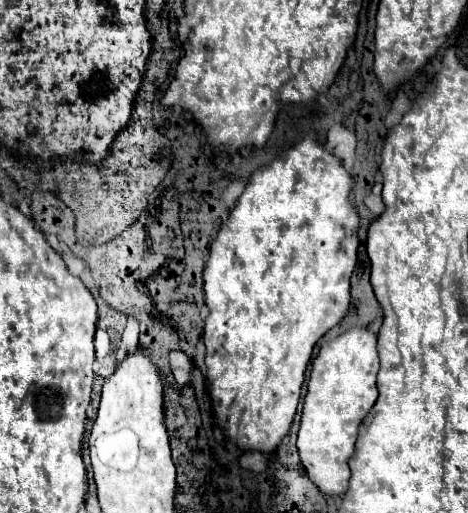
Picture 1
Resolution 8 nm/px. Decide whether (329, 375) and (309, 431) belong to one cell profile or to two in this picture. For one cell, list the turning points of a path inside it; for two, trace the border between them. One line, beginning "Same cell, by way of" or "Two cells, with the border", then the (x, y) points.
Same cell, by way of (318, 419)

